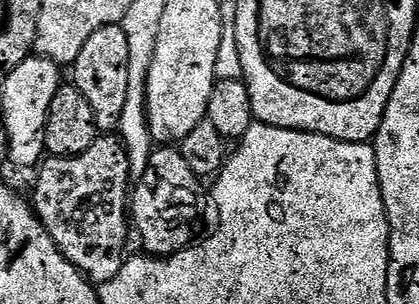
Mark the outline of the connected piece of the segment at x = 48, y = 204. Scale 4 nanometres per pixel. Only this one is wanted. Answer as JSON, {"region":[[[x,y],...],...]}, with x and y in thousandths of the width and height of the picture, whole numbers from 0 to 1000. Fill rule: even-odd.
{"region":[[[265,441],[239,444],[236,457],[222,467],[222,480],[203,493],[203,507],[115,523],[91,566],[79,681],[107,757],[117,757],[136,822],[146,822],[146,836],[155,836],[162,862],[229,941],[243,941],[251,928],[279,914],[279,888],[289,888],[294,859],[305,839],[308,622],[317,605],[308,520],[294,484],[294,464]]]}

